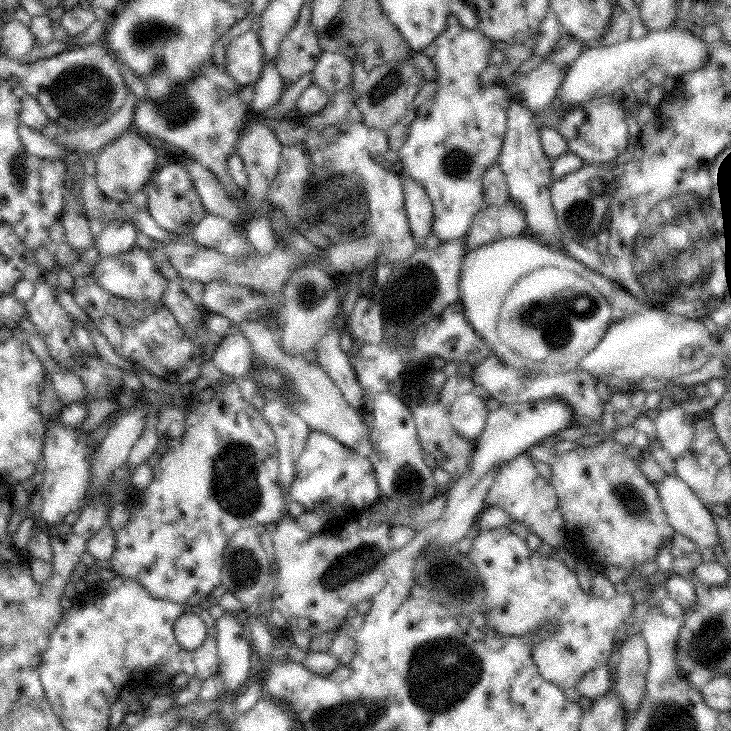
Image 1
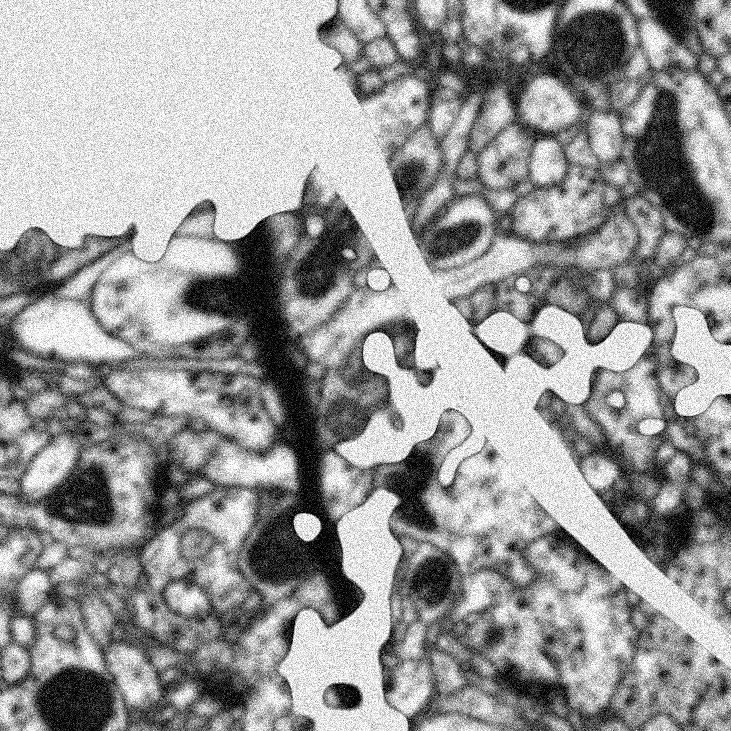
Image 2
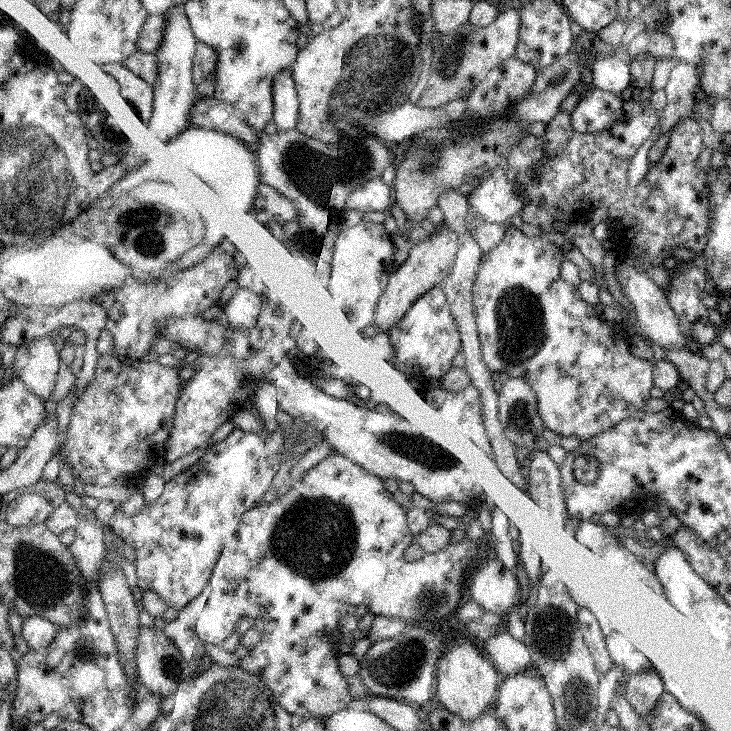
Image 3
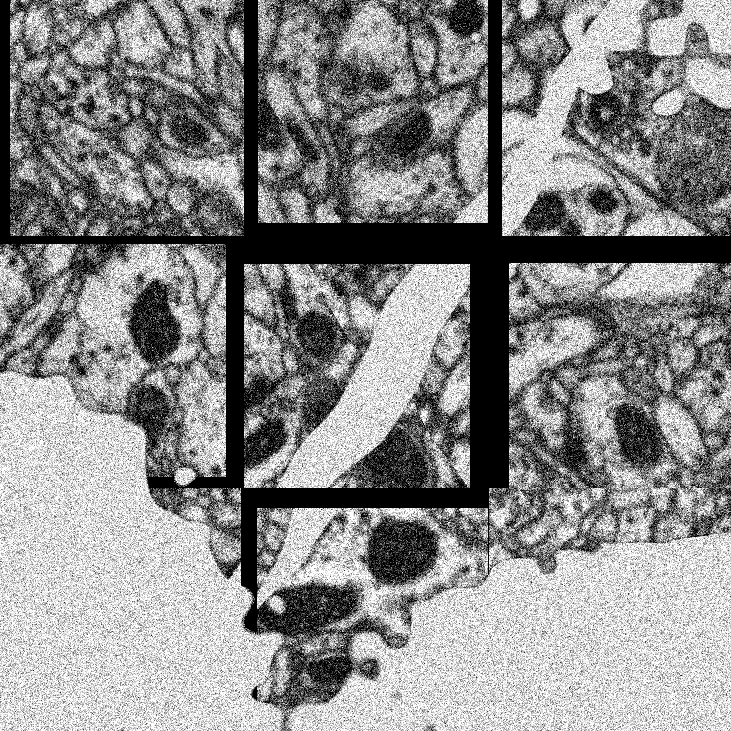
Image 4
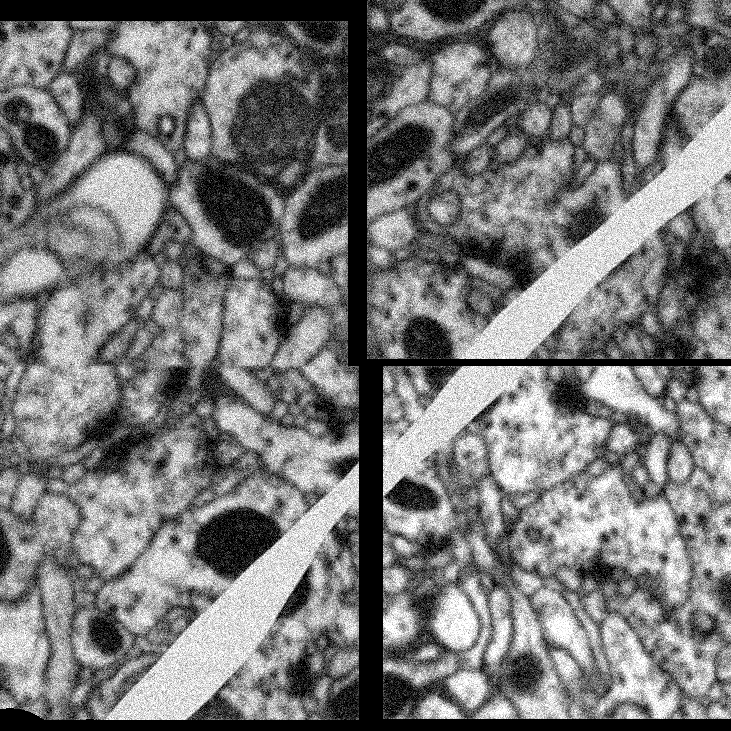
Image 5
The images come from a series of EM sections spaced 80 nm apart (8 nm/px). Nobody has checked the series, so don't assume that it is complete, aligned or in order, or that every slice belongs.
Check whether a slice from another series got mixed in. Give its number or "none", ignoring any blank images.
none

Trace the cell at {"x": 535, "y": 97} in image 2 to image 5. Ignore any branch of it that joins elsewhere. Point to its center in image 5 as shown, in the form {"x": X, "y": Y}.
{"x": 512, "y": 38}

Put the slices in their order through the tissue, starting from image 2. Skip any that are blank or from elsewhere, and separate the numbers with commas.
2, 4, 1, 3, 5

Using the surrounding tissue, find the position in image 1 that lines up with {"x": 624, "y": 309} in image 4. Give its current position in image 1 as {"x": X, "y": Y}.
{"x": 608, "y": 384}

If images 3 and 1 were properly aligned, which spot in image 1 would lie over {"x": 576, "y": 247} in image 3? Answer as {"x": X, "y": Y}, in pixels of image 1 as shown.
{"x": 167, "y": 407}

